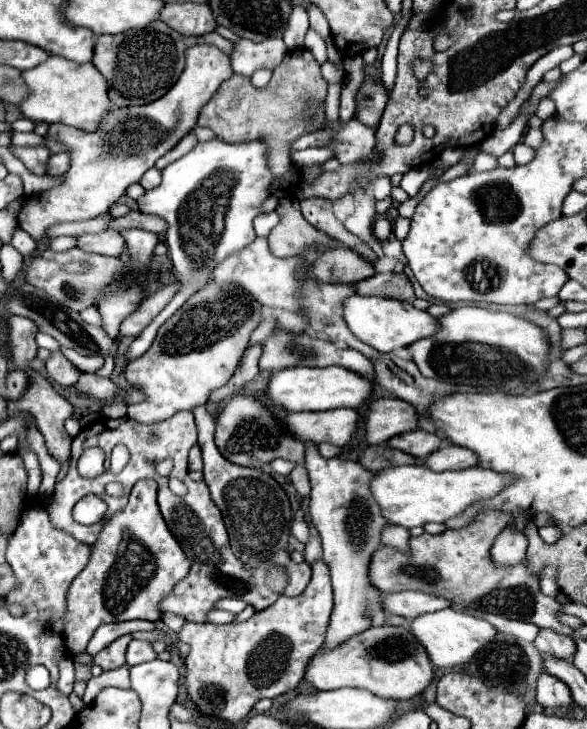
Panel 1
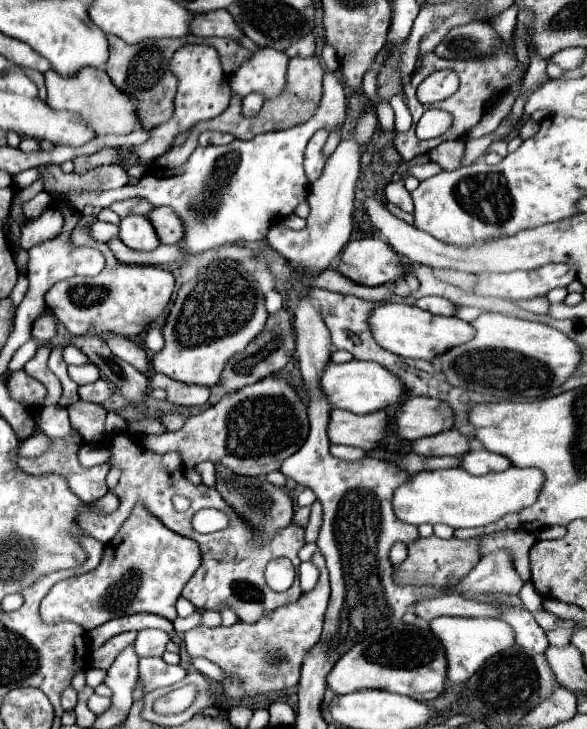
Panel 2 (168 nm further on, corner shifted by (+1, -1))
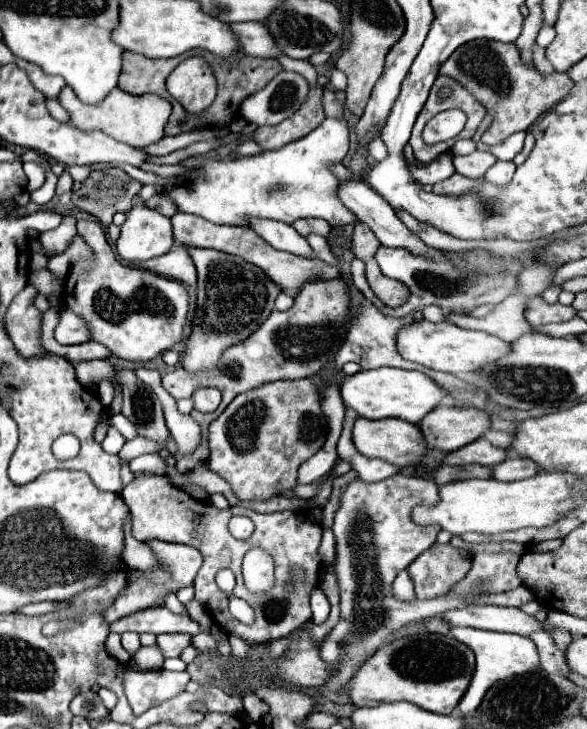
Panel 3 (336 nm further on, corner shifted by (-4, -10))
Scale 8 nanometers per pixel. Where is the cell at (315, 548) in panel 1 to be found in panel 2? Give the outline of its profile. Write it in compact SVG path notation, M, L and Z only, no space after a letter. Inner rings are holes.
M301 562L299 576L301 576L301 588L303 588L303 590L311 590L311 588L317 584L319 568L317 568L313 562Z

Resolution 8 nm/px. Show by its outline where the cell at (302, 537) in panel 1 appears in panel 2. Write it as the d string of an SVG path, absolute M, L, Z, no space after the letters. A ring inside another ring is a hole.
M315 553L311 561L320 571L317 584L313 590L303 592L295 604L281 606L253 624L235 622L231 628L199 626L195 630L185 632L187 652L191 656L203 656L223 670L225 674L225 680L221 680L223 702L233 704L245 698L281 692L299 682L303 658L321 637L329 602L329 576L325 558L321 553Z

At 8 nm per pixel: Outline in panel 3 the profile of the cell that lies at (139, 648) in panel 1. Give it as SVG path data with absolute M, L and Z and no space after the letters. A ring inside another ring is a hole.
M186 633L158 635L158 647L162 649L164 657L180 657L180 653L188 645L192 645L192 635L186 635Z

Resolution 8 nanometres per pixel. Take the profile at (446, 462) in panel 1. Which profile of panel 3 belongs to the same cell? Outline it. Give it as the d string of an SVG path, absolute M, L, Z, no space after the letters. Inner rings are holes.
M508 457L506 463L500 463L500 465L494 467L494 479L498 479L498 481L518 481L518 479L532 477L540 471L542 469L532 459Z

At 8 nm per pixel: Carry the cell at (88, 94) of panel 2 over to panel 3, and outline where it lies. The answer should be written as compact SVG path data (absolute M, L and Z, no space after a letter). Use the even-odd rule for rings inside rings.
M64 87L62 93L60 93L60 105L70 113L70 119L72 119L72 125L82 129L82 131L96 131L100 129L102 133L110 135L112 139L118 139L120 143L126 143L126 145L132 145L132 147L148 147L156 141L160 141L164 137L164 127L168 123L168 117L170 117L170 111L172 111L172 105L158 97L158 95L130 95L122 89L112 89L110 95L98 103L98 105L86 105L82 103L74 91L70 87Z

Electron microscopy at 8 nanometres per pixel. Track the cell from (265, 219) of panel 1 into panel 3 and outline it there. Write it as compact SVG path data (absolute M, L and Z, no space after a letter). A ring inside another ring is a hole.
M308 235L306 239L308 239L310 247L314 249L314 257L316 257L316 259L322 259L324 263L326 263L326 261L328 261L328 263L334 263L334 265L340 269L340 259L330 251L330 245L328 245L328 241L326 241L324 237L320 237L320 235Z

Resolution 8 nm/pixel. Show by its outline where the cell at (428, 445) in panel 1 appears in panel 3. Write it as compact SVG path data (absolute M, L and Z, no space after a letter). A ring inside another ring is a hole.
M484 437L476 439L474 443L462 447L460 451L452 451L444 457L446 465L486 465L486 467L494 467L498 463L502 463L508 457L506 449L500 449L492 443L488 443Z

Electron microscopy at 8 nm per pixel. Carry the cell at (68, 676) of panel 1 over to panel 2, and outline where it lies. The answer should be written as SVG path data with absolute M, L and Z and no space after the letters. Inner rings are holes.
M67 686L67 688L61 692L61 704L63 704L65 710L75 708L75 704L77 704L77 692L73 692L73 686Z

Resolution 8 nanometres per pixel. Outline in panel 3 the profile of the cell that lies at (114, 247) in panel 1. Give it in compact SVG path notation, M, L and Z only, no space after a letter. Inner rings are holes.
M174 245L162 257L154 257L150 261L142 261L142 263L134 263L134 265L196 287L196 267L192 263L186 247L182 247L182 245Z

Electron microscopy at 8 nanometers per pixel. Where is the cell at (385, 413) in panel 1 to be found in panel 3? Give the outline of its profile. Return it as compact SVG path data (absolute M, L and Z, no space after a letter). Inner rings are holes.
M438 407L422 419L420 429L428 447L450 453L482 437L490 429L490 415L482 409Z

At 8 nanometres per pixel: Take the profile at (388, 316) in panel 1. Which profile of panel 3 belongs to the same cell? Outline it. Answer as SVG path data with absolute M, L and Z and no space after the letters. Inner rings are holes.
M448 321L442 323L412 323L410 327L404 327L398 333L398 351L404 359L420 363L424 367L436 369L436 371L448 371L448 373L476 373L486 363L496 363L502 355L510 353L510 343L482 333L482 331L468 331L458 325L452 325Z

